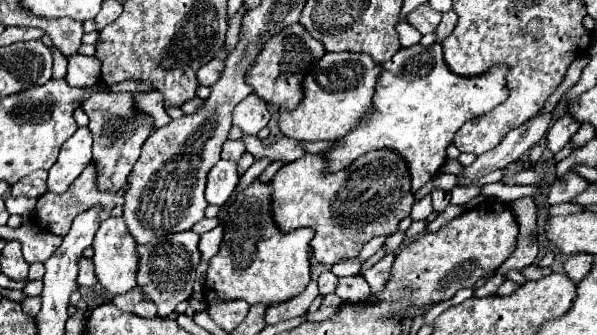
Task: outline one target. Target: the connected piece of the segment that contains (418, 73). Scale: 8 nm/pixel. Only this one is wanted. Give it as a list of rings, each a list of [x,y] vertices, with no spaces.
[[[433,43],[431,47],[413,45],[399,49],[381,65],[381,75],[373,95],[373,111],[359,121],[359,127],[343,135],[343,139],[333,141],[333,147],[323,153],[327,159],[327,173],[349,167],[357,157],[369,151],[391,149],[407,163],[411,175],[411,193],[415,193],[443,167],[447,159],[445,149],[453,143],[455,131],[467,119],[485,115],[507,99],[509,91],[505,87],[505,77],[507,67],[503,65],[487,71],[485,75],[469,79],[451,73],[445,65],[443,47],[439,43]]]

